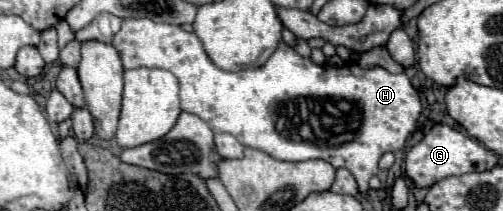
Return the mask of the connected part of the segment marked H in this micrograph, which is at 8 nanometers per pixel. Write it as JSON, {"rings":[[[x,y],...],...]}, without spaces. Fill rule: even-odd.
{"rings":[[[149,18],[123,20],[121,30],[113,38],[113,46],[121,54],[125,70],[147,66],[173,72],[179,80],[181,112],[199,116],[211,126],[215,134],[233,134],[243,146],[263,150],[275,160],[299,162],[323,158],[333,168],[347,168],[355,176],[363,194],[369,190],[369,178],[379,172],[379,158],[385,152],[395,152],[405,146],[407,136],[417,130],[417,120],[423,110],[421,98],[405,72],[391,74],[381,66],[361,68],[355,62],[341,68],[329,64],[319,66],[313,64],[311,58],[299,56],[283,40],[263,66],[247,68],[241,72],[227,72],[217,68],[205,54],[201,40],[193,32],[185,32],[173,24],[157,24]]]}

